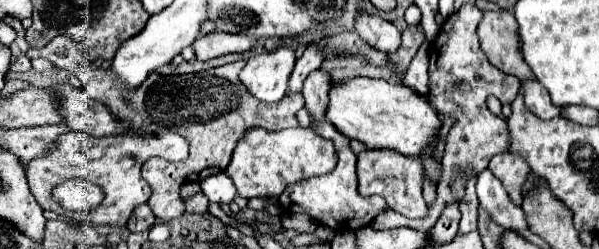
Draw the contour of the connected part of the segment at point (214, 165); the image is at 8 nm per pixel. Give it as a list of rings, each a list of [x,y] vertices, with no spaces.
[[[56,36],[44,48],[31,48],[26,52],[28,58],[46,58],[56,68],[62,68],[70,74],[76,74],[84,88],[94,100],[106,104],[114,116],[134,124],[136,128],[152,134],[164,132],[178,132],[190,144],[190,156],[184,162],[168,162],[162,158],[150,158],[142,166],[142,176],[152,186],[152,198],[148,206],[152,208],[154,216],[160,220],[172,220],[184,212],[184,202],[180,200],[180,186],[186,182],[202,182],[208,176],[224,172],[230,164],[232,152],[238,140],[246,134],[248,128],[260,126],[270,132],[296,128],[296,112],[302,108],[302,94],[284,96],[278,104],[264,104],[258,102],[254,96],[246,92],[242,82],[238,80],[238,72],[246,64],[238,60],[234,64],[226,64],[220,68],[186,74],[186,76],[162,76],[158,72],[150,72],[142,86],[134,88],[134,92],[122,92],[118,84],[114,84],[114,72],[94,69],[86,52],[82,52],[80,44],[74,44],[68,36]]]

